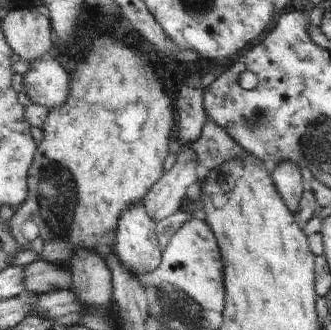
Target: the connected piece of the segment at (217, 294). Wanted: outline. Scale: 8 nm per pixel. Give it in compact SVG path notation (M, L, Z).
M190 218L184 222L163 249L160 267L136 276L145 287L181 289L204 309L224 311L226 287L223 255L215 233L205 220Z

